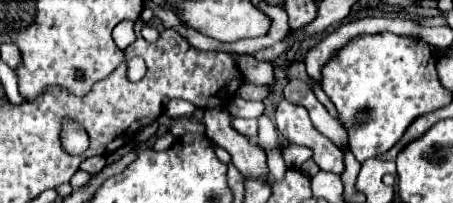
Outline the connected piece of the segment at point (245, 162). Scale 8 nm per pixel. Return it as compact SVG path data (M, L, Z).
M215 107L206 109L202 117L206 125L206 135L222 149L232 155L232 163L246 175L246 177L266 177L266 153L260 145L252 145L248 137L234 131L230 125L230 113L226 109Z

